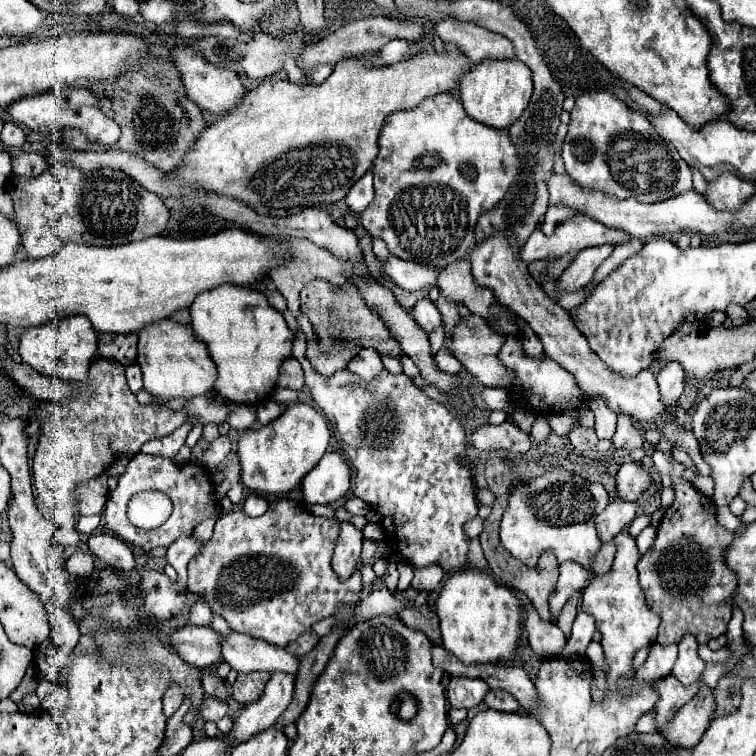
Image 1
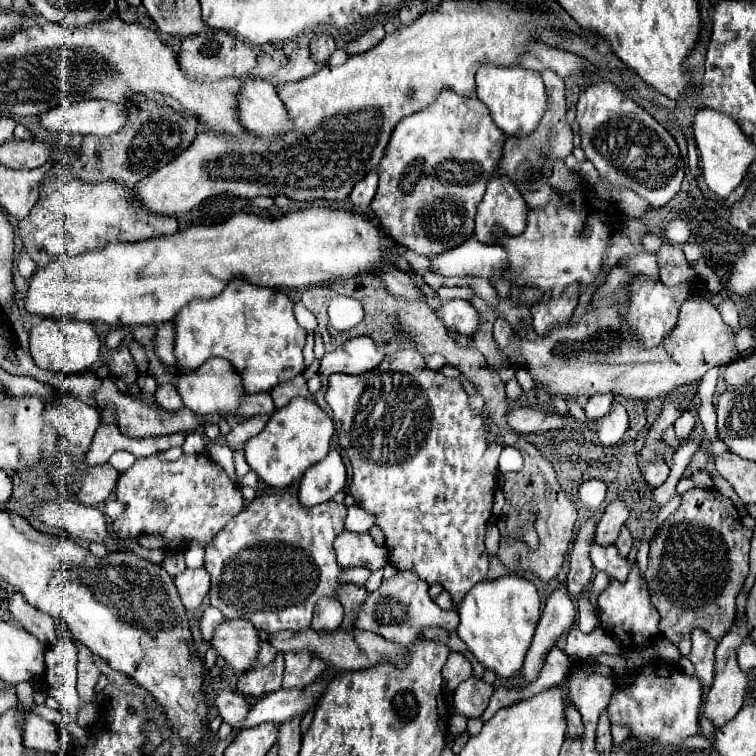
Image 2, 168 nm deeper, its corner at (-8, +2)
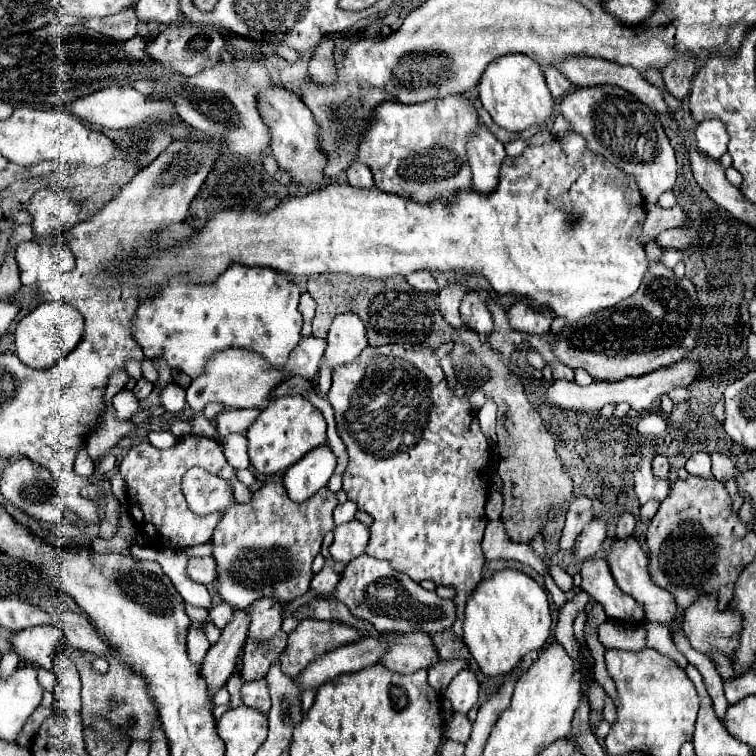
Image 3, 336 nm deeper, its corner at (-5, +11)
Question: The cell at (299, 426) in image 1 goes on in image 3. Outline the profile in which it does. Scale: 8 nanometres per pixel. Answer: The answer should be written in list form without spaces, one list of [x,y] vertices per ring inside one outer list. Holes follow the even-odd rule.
[[[284,396],[272,400],[256,418],[252,428],[246,432],[250,464],[260,474],[286,472],[296,464],[306,452],[326,444],[326,420],[320,410],[316,410],[304,396]]]

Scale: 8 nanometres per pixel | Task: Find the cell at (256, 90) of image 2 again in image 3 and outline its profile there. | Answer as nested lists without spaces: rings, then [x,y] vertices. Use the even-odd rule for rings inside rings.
[[[270,86],[262,90],[256,98],[256,106],[260,112],[260,118],[272,132],[272,154],[280,168],[288,170],[294,178],[294,182],[302,184],[308,192],[314,192],[318,188],[324,188],[326,178],[322,176],[322,168],[326,164],[326,156],[320,152],[318,144],[318,124],[314,122],[312,112],[304,106],[304,102],[290,90],[282,86]]]

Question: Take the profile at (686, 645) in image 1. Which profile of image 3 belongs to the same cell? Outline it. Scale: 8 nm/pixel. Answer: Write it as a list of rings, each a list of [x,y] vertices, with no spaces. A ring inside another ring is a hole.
[[[700,596],[690,608],[686,608],[684,634],[694,650],[702,654],[732,654],[738,644],[740,614],[732,610],[720,612],[714,596]]]

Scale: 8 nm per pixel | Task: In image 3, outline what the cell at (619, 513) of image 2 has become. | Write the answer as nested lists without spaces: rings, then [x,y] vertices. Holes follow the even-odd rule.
[[[594,518],[592,522],[586,524],[586,528],[578,536],[576,548],[574,548],[574,556],[578,560],[586,560],[586,558],[594,556],[596,550],[600,550],[602,542],[606,540],[606,526],[608,524],[602,518]]]

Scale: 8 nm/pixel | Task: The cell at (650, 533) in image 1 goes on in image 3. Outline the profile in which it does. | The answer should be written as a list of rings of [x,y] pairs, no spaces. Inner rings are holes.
[[[646,622],[646,648],[652,648],[652,650],[672,658],[680,668],[684,668],[688,664],[688,660],[676,650],[676,646],[672,642],[672,634],[664,624]]]

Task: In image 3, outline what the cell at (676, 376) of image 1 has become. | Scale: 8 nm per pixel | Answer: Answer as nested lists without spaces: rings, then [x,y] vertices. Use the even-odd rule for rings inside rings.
[[[654,440],[644,442],[640,446],[640,464],[634,470],[634,490],[640,504],[646,504],[650,498],[664,500],[670,492],[670,482],[660,480],[652,474],[652,460],[656,456],[656,450],[658,450],[658,444]]]

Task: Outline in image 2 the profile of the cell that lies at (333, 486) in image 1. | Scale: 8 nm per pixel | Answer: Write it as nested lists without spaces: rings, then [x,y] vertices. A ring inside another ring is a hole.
[[[333,449],[323,461],[319,461],[319,465],[311,465],[311,469],[303,473],[297,491],[299,503],[303,507],[325,503],[345,487],[345,481],[347,481],[347,471],[343,459]]]

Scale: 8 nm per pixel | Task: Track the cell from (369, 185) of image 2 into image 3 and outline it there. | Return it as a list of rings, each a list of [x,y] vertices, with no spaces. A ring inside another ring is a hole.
[[[354,162],[352,168],[348,168],[346,176],[348,176],[348,184],[354,186],[354,188],[372,188],[374,186],[370,168],[360,164],[360,162]]]

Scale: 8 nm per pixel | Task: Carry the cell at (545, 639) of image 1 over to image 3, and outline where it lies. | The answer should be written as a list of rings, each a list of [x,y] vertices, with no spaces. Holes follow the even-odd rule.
[[[607,620],[598,630],[598,638],[604,648],[614,650],[642,650],[646,646],[646,630],[638,628],[623,628],[623,624]]]

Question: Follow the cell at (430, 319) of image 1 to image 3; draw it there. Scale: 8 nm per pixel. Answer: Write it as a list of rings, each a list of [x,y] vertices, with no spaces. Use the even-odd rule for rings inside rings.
[[[466,292],[466,296],[462,298],[462,304],[460,304],[460,316],[462,316],[462,322],[466,328],[470,328],[478,334],[492,332],[492,316],[476,292]]]

